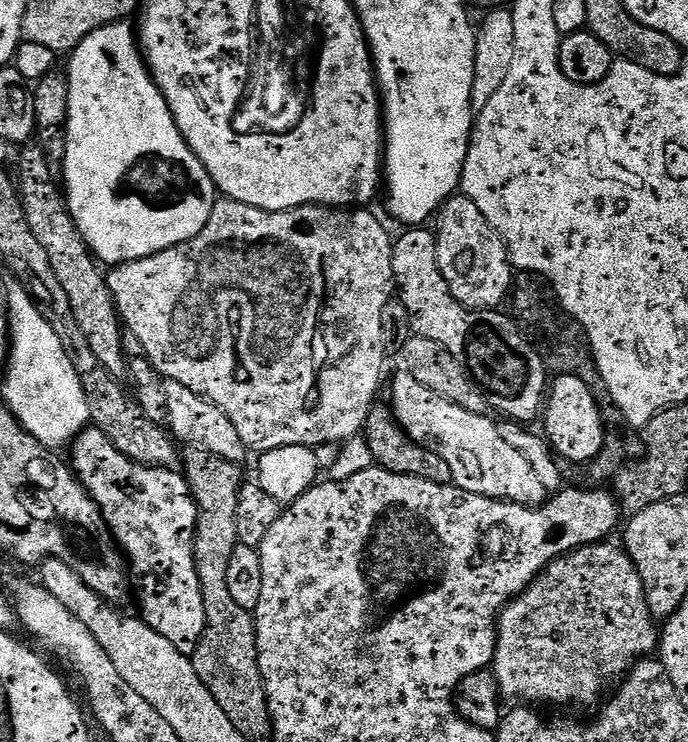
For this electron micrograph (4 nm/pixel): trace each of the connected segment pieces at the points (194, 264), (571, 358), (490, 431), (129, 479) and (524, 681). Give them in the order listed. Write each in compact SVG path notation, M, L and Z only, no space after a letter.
M217 199L216 205L212 207L212 213L206 222L206 226L193 240L187 240L185 244L179 244L178 246L170 246L170 250L162 250L158 254L150 254L150 258L117 264L107 273L108 285L112 291L113 298L116 300L116 311L120 314L123 327L127 331L132 332L134 338L138 338L138 342L142 342L144 355L147 356L148 361L154 366L154 370L158 370L160 377L164 380L178 382L182 386L186 386L186 390L194 390L194 394L198 394L210 401L214 406L218 406L226 414L226 418L230 418L230 422L234 422L238 435L242 437L245 449L252 451L253 448L253 453L256 454L278 450L278 446L306 446L307 448L315 449L322 444L340 444L352 437L359 437L363 433L364 423L370 414L370 410L377 403L376 395L380 392L380 379L384 376L386 349L384 347L384 339L382 338L382 310L386 310L386 302L394 299L394 289L396 287L394 258L392 257L393 233L388 233L384 229L383 222L374 213L368 211L372 210L325 208L318 204L307 204L305 208L291 208L285 212L267 212L258 206L246 206L237 200Z
M520 272L515 277L514 287L510 293L511 315L520 325L525 336L532 341L532 347L542 358L545 369L556 376L573 376L582 382L586 382L591 388L596 405L600 407L600 416L604 420L604 427L608 429L604 433L600 453L592 460L586 460L583 464L572 464L563 469L563 479L573 488L603 489L611 485L627 464L637 459L637 449L641 447L642 440L635 431L612 432L612 428L625 427L622 410L614 402L614 394L606 390L602 382L602 374L596 368L596 359L592 356L592 346L588 341L588 333L574 317L560 305L552 291L551 284L543 276L536 276L532 272Z
M403 370L392 380L392 401L390 407L392 417L400 424L400 429L405 432L414 442L418 442L423 448L428 448L434 454L438 454L450 465L450 474L457 488L466 490L470 494L482 494L491 500L509 500L512 504L527 504L539 506L546 499L546 491L533 466L510 446L499 434L497 421L487 420L487 415L462 410L454 402L442 398L442 394L434 394L434 390L422 386L414 374Z
M95 426L79 432L70 445L70 451L70 467L76 473L77 480L104 515L108 531L130 565L131 575L140 576L140 608L144 611L144 623L162 634L162 638L166 638L166 642L173 644L180 652L195 652L206 626L206 610L196 569L196 523L200 511L196 508L188 481L172 468L150 468L126 458L126 454L122 454L122 450L118 450L114 442L110 442L110 438L106 438L106 434Z
M601 542L599 544L585 544L582 548L577 548L574 552L569 552L566 556L560 556L552 561L539 576L533 580L532 585L524 591L521 596L517 596L505 608L500 609L500 614L496 622L496 653L490 665L491 671L496 673L501 697L508 696L512 702L527 702L532 706L540 704L577 704L580 708L588 708L591 704L601 703L600 695L608 687L615 685L617 681L628 675L635 664L640 660L651 657L657 651L661 633L658 631L657 617L652 615L650 606L646 602L646 590L642 578L632 559L628 557L623 547L612 545L612 542Z

